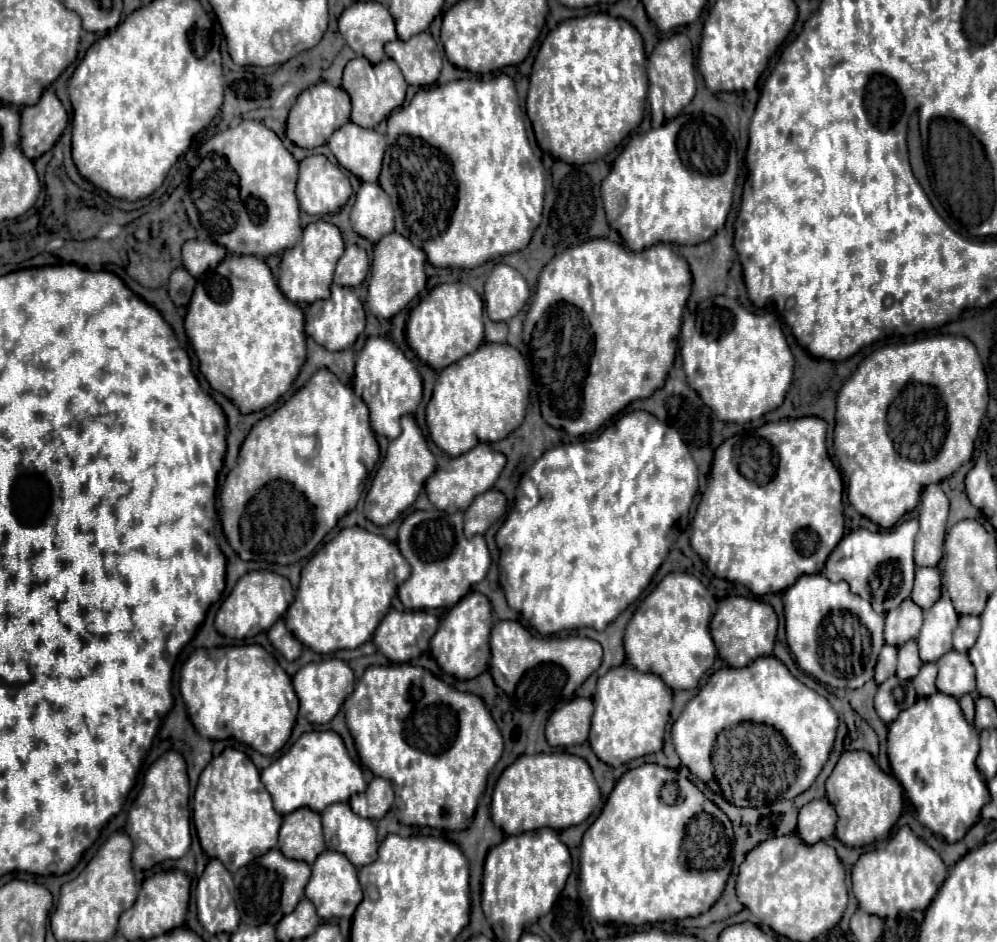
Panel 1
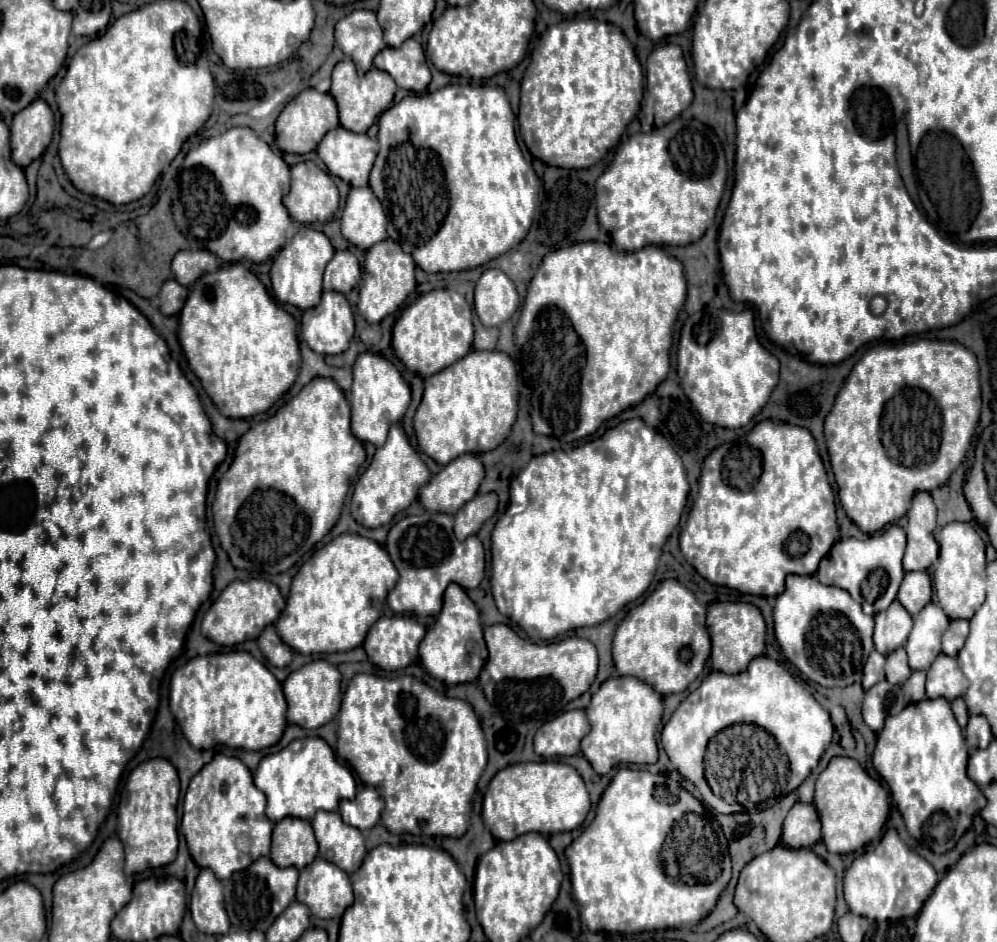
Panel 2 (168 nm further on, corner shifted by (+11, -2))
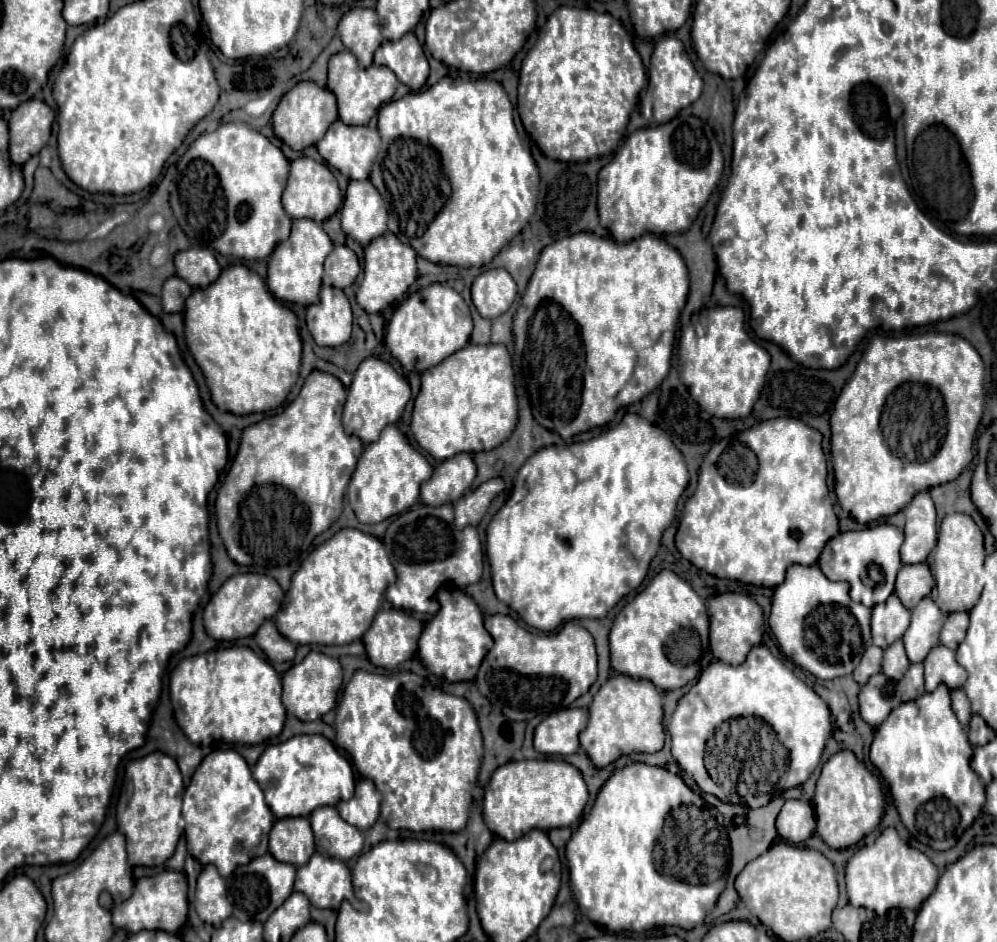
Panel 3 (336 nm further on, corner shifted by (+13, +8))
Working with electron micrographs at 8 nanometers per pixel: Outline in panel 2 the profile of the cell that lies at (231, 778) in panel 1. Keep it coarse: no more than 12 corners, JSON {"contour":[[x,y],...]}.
{"contour":[[215,754],[189,782],[181,830],[221,880],[269,856],[265,794]]}

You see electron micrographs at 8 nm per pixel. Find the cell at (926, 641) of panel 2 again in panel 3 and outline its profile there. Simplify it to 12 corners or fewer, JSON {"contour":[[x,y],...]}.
{"contour":[[927,596],[911,610],[903,644],[923,662],[939,644],[945,614]]}

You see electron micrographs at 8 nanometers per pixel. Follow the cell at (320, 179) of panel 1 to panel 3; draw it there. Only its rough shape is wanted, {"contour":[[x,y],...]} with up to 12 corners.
{"contour":[[291,162],[283,208],[321,224],[343,194],[325,164]]}

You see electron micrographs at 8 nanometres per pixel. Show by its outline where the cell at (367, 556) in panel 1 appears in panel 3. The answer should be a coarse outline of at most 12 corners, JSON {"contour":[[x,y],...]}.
{"contour":[[339,530],[293,574],[275,624],[293,644],[351,644],[395,568]]}

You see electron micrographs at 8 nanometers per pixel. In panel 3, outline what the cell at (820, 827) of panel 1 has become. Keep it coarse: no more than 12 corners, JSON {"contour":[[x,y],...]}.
{"contour":[[787,800],[777,816],[777,832],[801,844],[815,832],[809,802]]}

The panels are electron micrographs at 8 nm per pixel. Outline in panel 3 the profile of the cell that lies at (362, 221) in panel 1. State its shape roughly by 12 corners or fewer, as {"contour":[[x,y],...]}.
{"contour":[[351,180],[341,228],[361,246],[387,230],[369,180]]}

